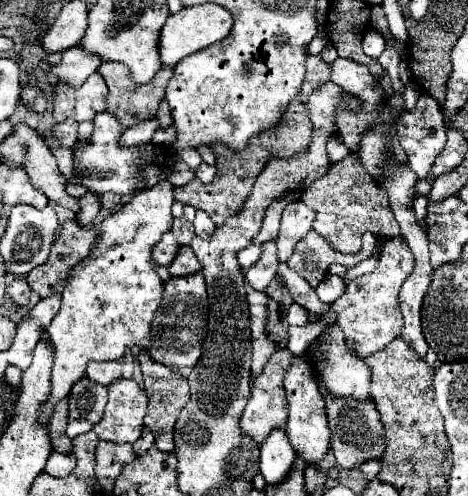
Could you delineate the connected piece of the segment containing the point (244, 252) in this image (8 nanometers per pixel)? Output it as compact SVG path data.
M251 243L249 247L241 249L239 251L239 263L241 263L241 267L247 269L249 265L257 263L257 259L261 257L261 253L263 253L263 243Z

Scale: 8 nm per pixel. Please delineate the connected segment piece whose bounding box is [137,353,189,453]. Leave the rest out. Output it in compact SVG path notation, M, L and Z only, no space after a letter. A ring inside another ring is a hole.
M139 353L139 365L141 365L141 371L143 371L143 379L145 379L145 393L147 393L147 399L149 399L149 405L147 405L147 415L145 415L145 427L149 427L155 435L155 445L161 449L161 451L167 451L171 453L175 449L175 443L173 443L173 427L175 427L175 421L181 413L181 409L189 403L189 383L183 375L179 375L177 371L153 361L147 353Z

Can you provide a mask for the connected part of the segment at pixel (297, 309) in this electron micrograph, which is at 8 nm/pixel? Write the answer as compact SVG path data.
M293 303L289 309L289 315L287 315L287 321L289 321L289 325L306 325L309 322L307 311L301 305Z

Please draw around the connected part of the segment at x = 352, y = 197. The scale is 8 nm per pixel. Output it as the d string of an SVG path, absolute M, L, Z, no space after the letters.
M351 153L339 163L335 163L327 171L327 175L311 183L311 187L301 193L301 201L317 213L313 229L319 235L323 235L331 243L331 247L337 249L339 253L359 253L361 237L367 231L375 235L401 237L399 223L395 221L393 211L389 207L387 191L373 179L369 179L361 161Z

